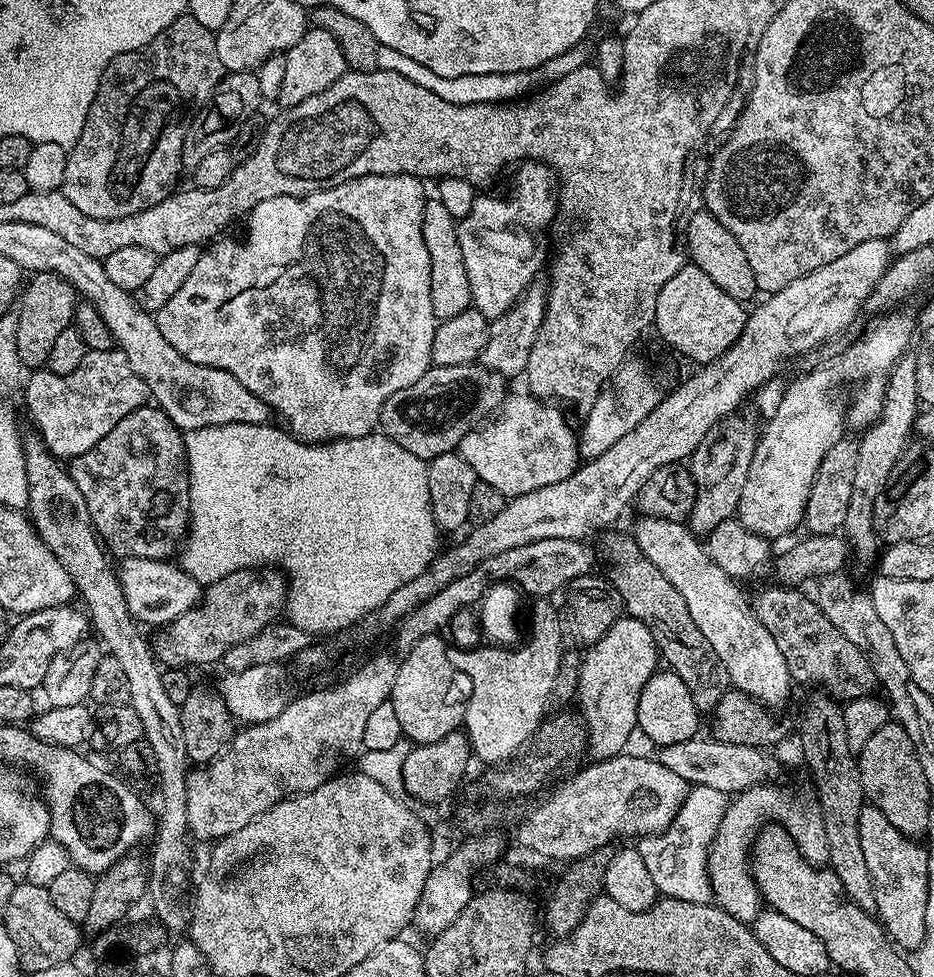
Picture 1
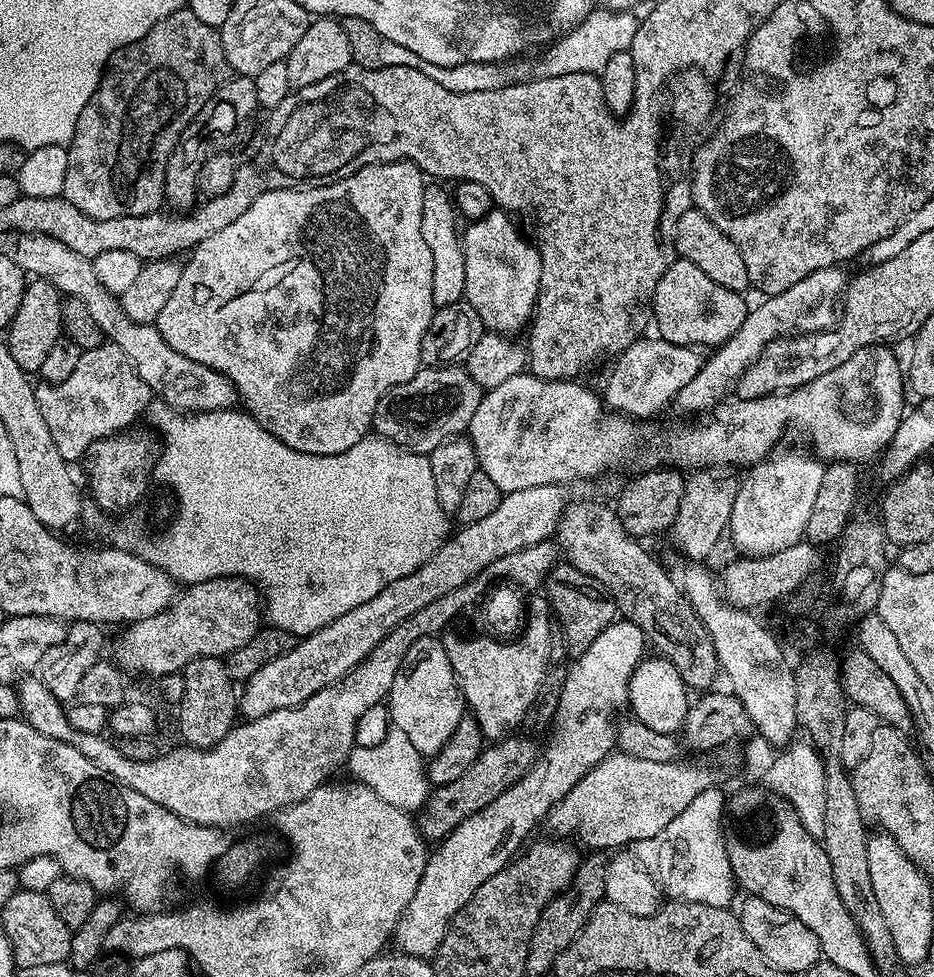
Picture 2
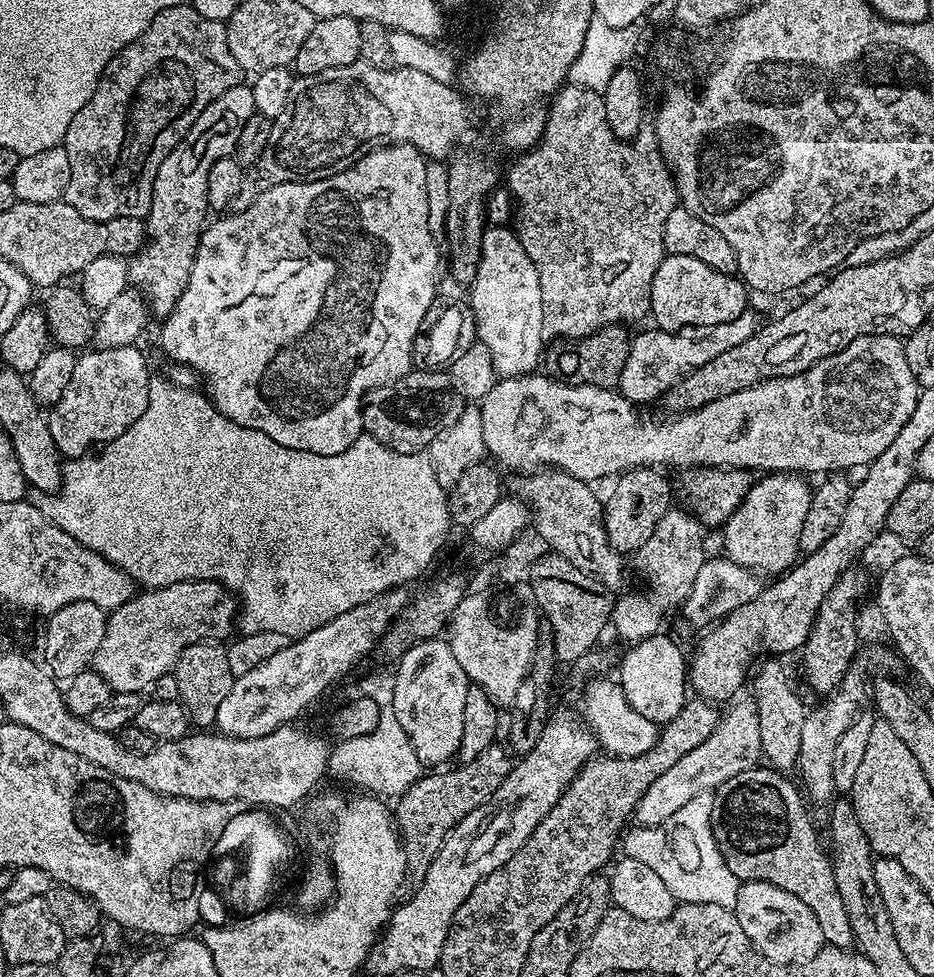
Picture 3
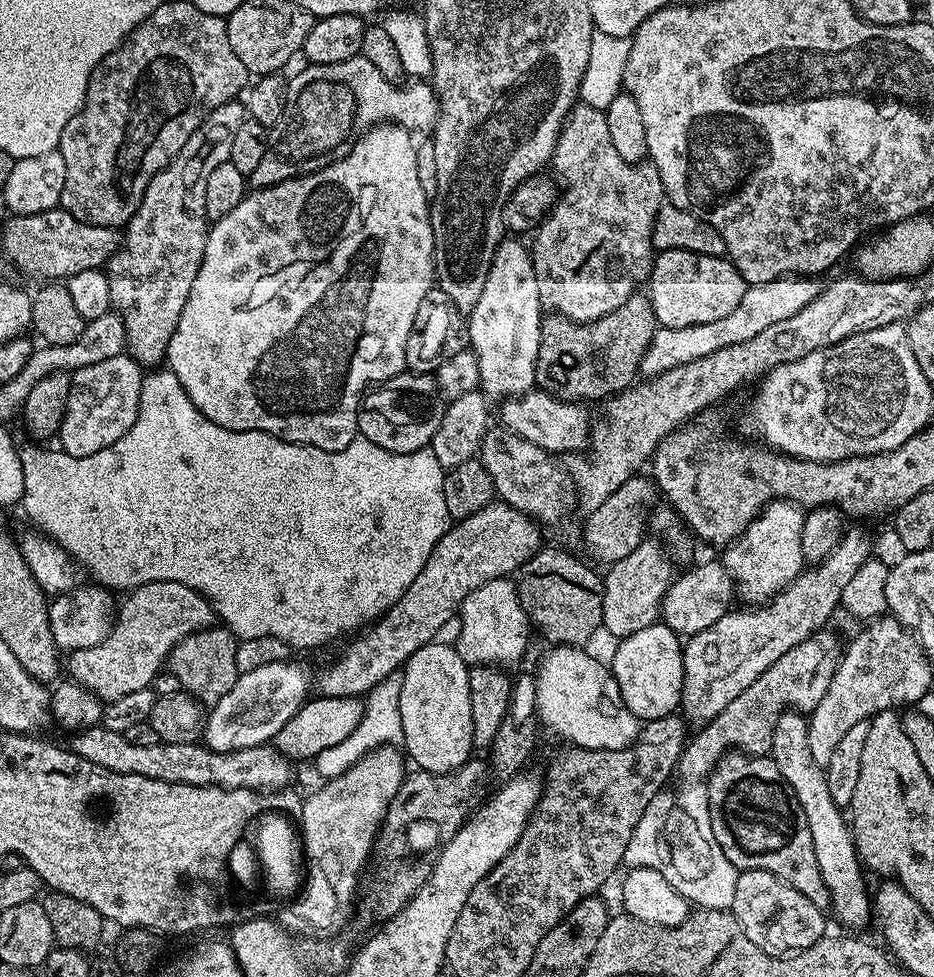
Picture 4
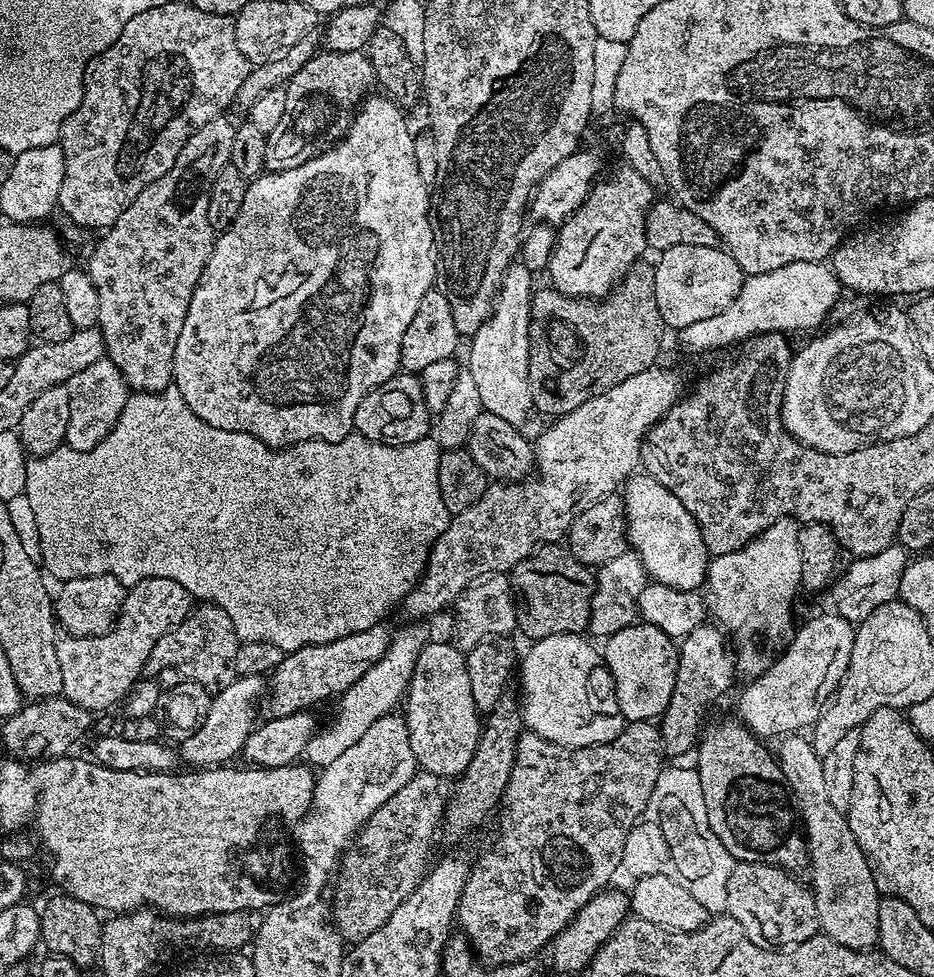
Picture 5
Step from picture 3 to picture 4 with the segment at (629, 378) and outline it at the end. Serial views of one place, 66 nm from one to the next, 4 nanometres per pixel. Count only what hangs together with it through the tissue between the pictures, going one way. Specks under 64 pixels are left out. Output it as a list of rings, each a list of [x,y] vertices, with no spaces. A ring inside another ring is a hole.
[[[784,277],[774,282],[749,285],[733,313],[726,314],[717,321],[702,323],[699,326],[680,328],[659,327],[650,346],[643,355],[639,373],[646,378],[657,376],[676,366],[685,365],[694,358],[705,357],[725,346],[749,341],[775,322],[785,321],[802,310],[821,292],[822,286],[813,277]]]

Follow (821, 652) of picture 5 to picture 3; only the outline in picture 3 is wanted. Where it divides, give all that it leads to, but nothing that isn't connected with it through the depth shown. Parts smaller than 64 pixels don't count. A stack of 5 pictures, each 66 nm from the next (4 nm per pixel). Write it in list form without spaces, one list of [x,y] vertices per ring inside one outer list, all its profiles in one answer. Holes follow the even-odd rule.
[[[733,703],[727,713],[721,715],[720,725],[702,742],[702,746],[697,746],[695,750],[690,750],[690,754],[685,754],[683,758],[678,758],[658,782],[642,794],[634,813],[634,820],[637,825],[647,826],[650,824],[661,824],[670,818],[670,814],[678,814],[690,798],[698,798],[698,794],[712,792],[726,778],[734,778],[734,774],[742,774],[742,770],[750,770],[761,763],[762,753],[760,750],[760,727],[758,726],[758,714],[755,703],[748,704]]]

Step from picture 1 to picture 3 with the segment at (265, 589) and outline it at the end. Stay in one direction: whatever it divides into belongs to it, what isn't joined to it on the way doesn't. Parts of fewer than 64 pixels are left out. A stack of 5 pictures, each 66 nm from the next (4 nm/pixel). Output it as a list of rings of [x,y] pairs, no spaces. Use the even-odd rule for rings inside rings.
[[[183,580],[170,586],[149,588],[141,593],[141,596],[140,593],[133,595],[122,606],[111,609],[102,646],[98,646],[98,650],[92,655],[91,667],[107,682],[113,693],[143,693],[144,688],[151,689],[158,678],[162,678],[162,674],[175,669],[178,658],[187,648],[205,642],[227,641],[233,635],[234,625],[238,620],[237,597],[223,584],[213,580]]]

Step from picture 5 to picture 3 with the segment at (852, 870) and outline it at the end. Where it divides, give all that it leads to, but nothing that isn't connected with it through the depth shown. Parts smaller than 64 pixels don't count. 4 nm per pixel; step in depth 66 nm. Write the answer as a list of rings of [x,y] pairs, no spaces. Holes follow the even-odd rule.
[[[768,658],[768,661],[764,665],[759,665],[758,671],[751,677],[750,688],[752,684],[752,692],[754,697],[754,703],[756,705],[756,713],[758,714],[758,726],[760,727],[760,750],[763,759],[767,761],[771,767],[785,773],[791,773],[800,763],[800,751],[802,750],[802,722],[806,722],[808,712],[804,704],[800,701],[798,693],[792,689],[792,680],[788,677],[788,672],[779,664],[779,659]]]

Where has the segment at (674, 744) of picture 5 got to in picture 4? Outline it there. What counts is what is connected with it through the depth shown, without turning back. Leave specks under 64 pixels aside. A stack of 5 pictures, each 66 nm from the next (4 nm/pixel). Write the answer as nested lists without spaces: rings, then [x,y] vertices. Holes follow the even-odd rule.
[[[849,527],[825,560],[805,567],[773,600],[759,606],[741,607],[741,612],[729,610],[714,626],[706,626],[706,630],[687,637],[682,644],[684,677],[680,695],[685,721],[695,726],[710,723],[746,686],[770,670],[786,650],[794,650],[798,642],[806,642],[806,638],[821,631],[841,607],[842,590],[850,578],[872,555],[871,538],[860,528]]]

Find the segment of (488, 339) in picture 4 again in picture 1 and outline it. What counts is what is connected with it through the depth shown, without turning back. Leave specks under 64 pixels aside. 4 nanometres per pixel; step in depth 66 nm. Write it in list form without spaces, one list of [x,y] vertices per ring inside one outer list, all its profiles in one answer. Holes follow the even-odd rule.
[[[492,194],[477,195],[476,200],[473,202],[473,208],[470,210],[466,217],[458,220],[456,229],[458,230],[458,246],[462,246],[462,262],[466,262],[466,278],[470,278],[470,294],[472,295],[472,307],[477,308],[481,314],[485,316],[490,322],[495,320],[504,312],[509,312],[514,305],[519,304],[521,296],[528,291],[530,285],[537,279],[536,276],[540,272],[540,267],[545,267],[546,261],[550,256],[550,244],[548,248],[548,240],[544,237],[544,231],[552,224],[552,219],[557,219],[558,208],[553,206],[552,200],[540,200],[540,196],[520,196],[520,200],[509,200],[508,197],[488,196]]]

